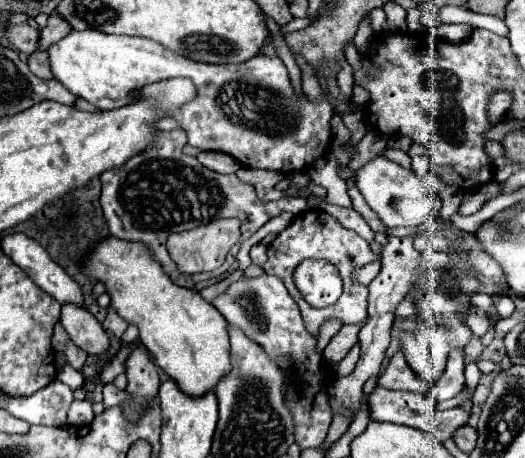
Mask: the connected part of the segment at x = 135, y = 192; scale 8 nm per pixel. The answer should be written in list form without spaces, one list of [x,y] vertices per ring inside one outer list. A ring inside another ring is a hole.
[[[182,129],[172,131],[158,131],[154,135],[154,141],[138,155],[128,159],[122,167],[108,169],[100,175],[102,183],[102,197],[100,205],[104,211],[104,217],[108,221],[112,237],[124,239],[124,241],[138,241],[144,243],[152,257],[158,259],[166,275],[180,287],[190,287],[198,281],[208,281],[212,277],[224,275],[232,263],[236,261],[236,253],[248,237],[252,237],[266,221],[272,217],[278,217],[284,211],[290,211],[294,215],[302,213],[306,209],[306,199],[300,197],[284,197],[272,203],[264,203],[256,197],[256,191],[250,183],[240,181],[236,175],[220,175],[210,169],[204,171],[204,165],[198,163],[196,157],[184,155],[182,147],[186,145],[186,133]],[[220,217],[236,217],[240,219],[240,243],[236,243],[224,265],[218,267],[212,273],[196,273],[196,275],[184,275],[178,271],[176,263],[170,259],[166,251],[166,239],[174,231],[186,231],[194,229],[196,225],[220,219]]]

